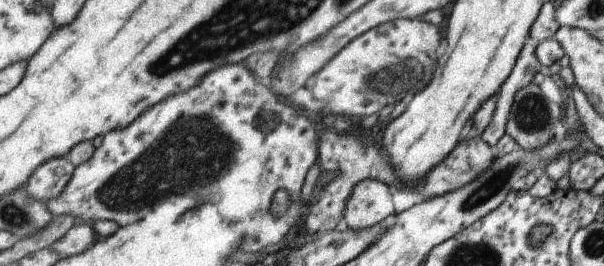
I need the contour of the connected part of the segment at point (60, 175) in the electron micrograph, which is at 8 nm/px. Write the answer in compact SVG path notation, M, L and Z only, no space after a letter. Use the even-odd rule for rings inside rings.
M58 157L46 162L44 166L40 166L40 170L36 170L25 186L26 194L43 203L58 198L72 180L75 167L67 157Z

